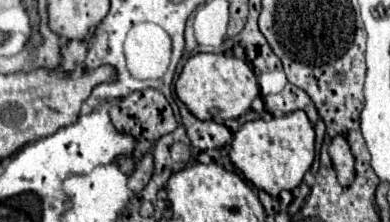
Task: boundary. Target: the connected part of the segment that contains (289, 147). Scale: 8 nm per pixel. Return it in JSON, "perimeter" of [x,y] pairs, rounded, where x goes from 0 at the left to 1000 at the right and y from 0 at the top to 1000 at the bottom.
{"perimeter":[[[754,500],[744,518],[697,527],[692,545],[662,536],[626,554],[600,599],[590,716],[636,815],[708,887],[718,860],[749,860],[774,824],[805,734],[805,680],[805,563],[779,500]]]}

